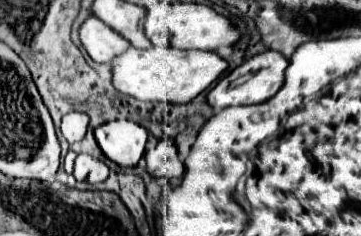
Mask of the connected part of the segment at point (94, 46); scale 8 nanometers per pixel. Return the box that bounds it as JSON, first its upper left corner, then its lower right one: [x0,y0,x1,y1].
[80,16,130,64]

